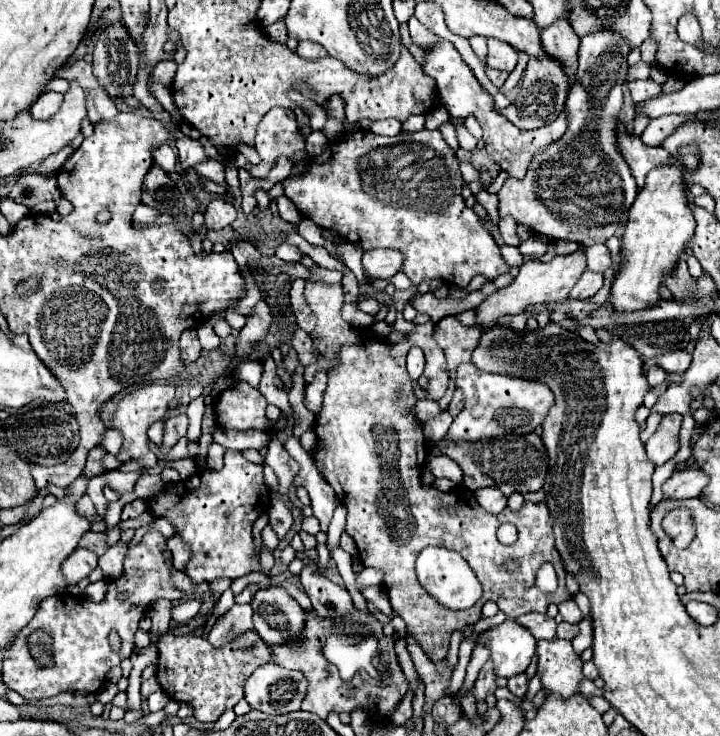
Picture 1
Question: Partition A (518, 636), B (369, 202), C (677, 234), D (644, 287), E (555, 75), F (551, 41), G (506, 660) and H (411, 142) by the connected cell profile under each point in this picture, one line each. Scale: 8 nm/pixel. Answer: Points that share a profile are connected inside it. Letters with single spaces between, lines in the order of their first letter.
A G
B H
C D
E
F

